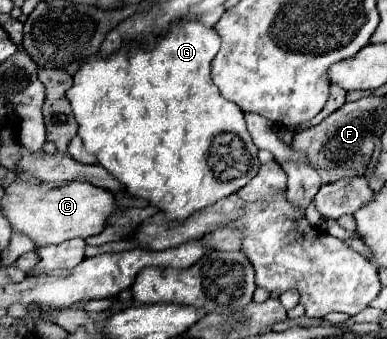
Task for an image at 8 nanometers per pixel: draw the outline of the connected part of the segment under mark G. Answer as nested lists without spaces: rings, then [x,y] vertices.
[[[179,20],[155,48],[127,46],[109,58],[89,58],[73,76],[73,86],[67,92],[83,148],[95,154],[99,166],[113,174],[131,196],[147,200],[165,212],[167,220],[185,220],[193,212],[239,192],[259,170],[257,146],[245,128],[243,110],[223,98],[211,80],[211,62],[219,46],[221,38],[215,28]]]

